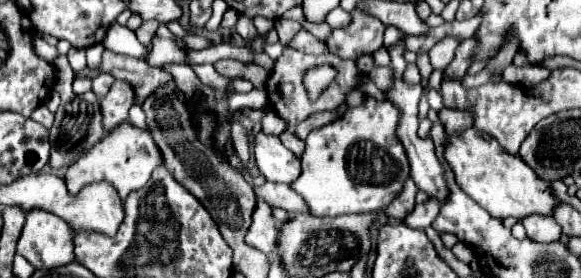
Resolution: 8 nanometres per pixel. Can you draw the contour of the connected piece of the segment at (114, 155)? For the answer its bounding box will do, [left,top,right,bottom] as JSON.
[65,123,163,199]

